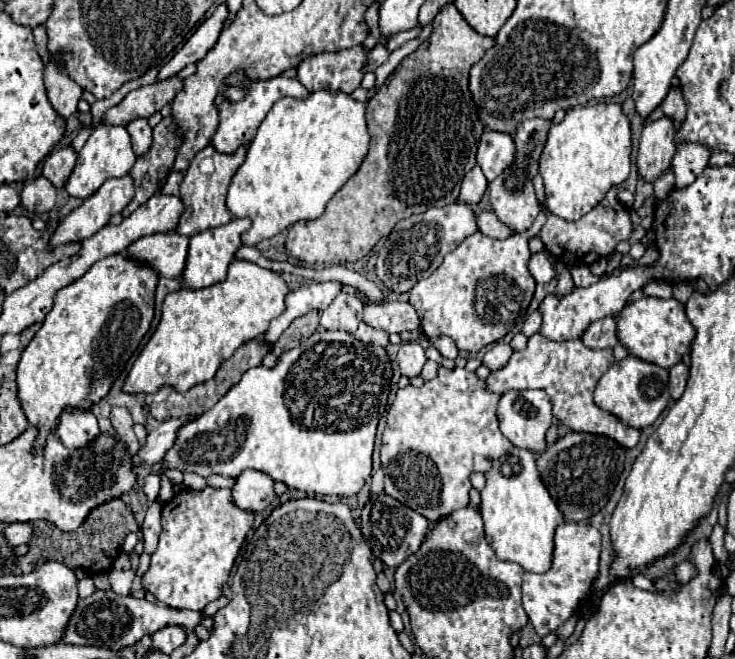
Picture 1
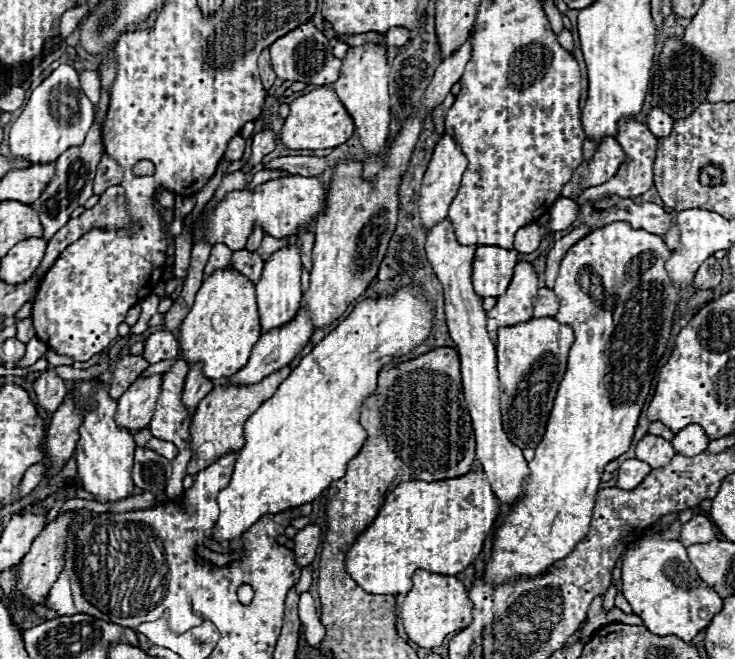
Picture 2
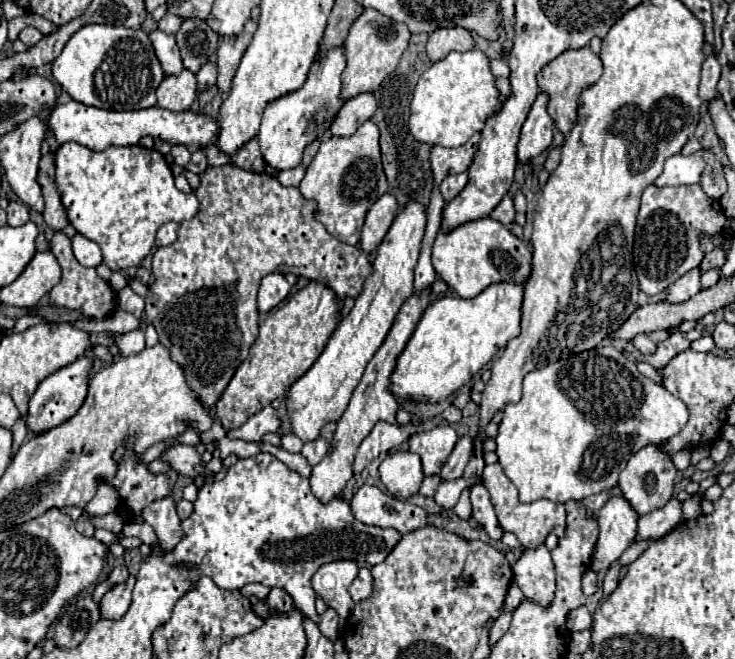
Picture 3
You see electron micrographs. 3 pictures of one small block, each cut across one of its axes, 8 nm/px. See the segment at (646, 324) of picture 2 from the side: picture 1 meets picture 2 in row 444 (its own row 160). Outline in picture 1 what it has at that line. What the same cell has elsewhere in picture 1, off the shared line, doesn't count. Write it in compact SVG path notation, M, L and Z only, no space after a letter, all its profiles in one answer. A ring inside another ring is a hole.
M592 104L592 106L576 106L566 112L566 118L560 124L552 124L548 130L546 146L540 154L538 166L540 176L544 180L546 190L546 208L564 220L580 220L584 214L588 214L612 188L624 182L630 174L630 122L622 114L622 108L618 104Z

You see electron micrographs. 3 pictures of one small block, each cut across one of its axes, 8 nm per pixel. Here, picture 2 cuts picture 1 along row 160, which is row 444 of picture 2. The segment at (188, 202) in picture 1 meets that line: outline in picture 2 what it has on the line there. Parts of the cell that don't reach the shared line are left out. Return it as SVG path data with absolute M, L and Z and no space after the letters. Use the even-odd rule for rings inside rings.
M284 366L278 372L266 376L262 382L258 384L250 384L250 386L220 386L216 384L214 390L200 400L194 416L192 416L192 424L190 424L190 438L192 438L192 458L188 462L188 474L196 474L204 468L208 468L212 462L216 462L218 458L222 458L224 454L230 452L238 452L244 446L244 422L248 420L248 416L252 412L256 412L256 408L260 408L260 404L264 400L268 400L268 396L272 396L272 392L276 392L276 388L282 384L284 376L288 376L290 368Z

